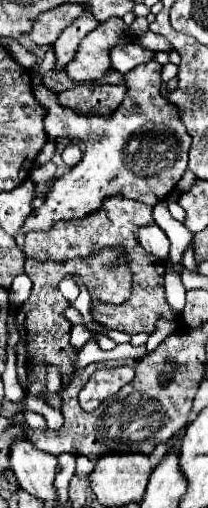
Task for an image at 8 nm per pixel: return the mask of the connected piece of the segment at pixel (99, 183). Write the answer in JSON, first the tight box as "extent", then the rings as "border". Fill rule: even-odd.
{"extent":[24,62,192,230],"border":[[[146,62],[126,74],[126,98],[118,110],[106,118],[88,118],[76,114],[70,108],[58,104],[58,96],[38,86],[34,88],[36,100],[46,108],[44,126],[50,138],[72,138],[84,144],[84,156],[70,172],[54,180],[44,204],[32,212],[24,224],[28,230],[48,230],[58,220],[82,218],[96,212],[106,196],[126,196],[148,206],[156,206],[176,190],[178,180],[188,166],[188,150],[192,138],[182,128],[182,110],[160,96],[160,74],[158,62]]]}

